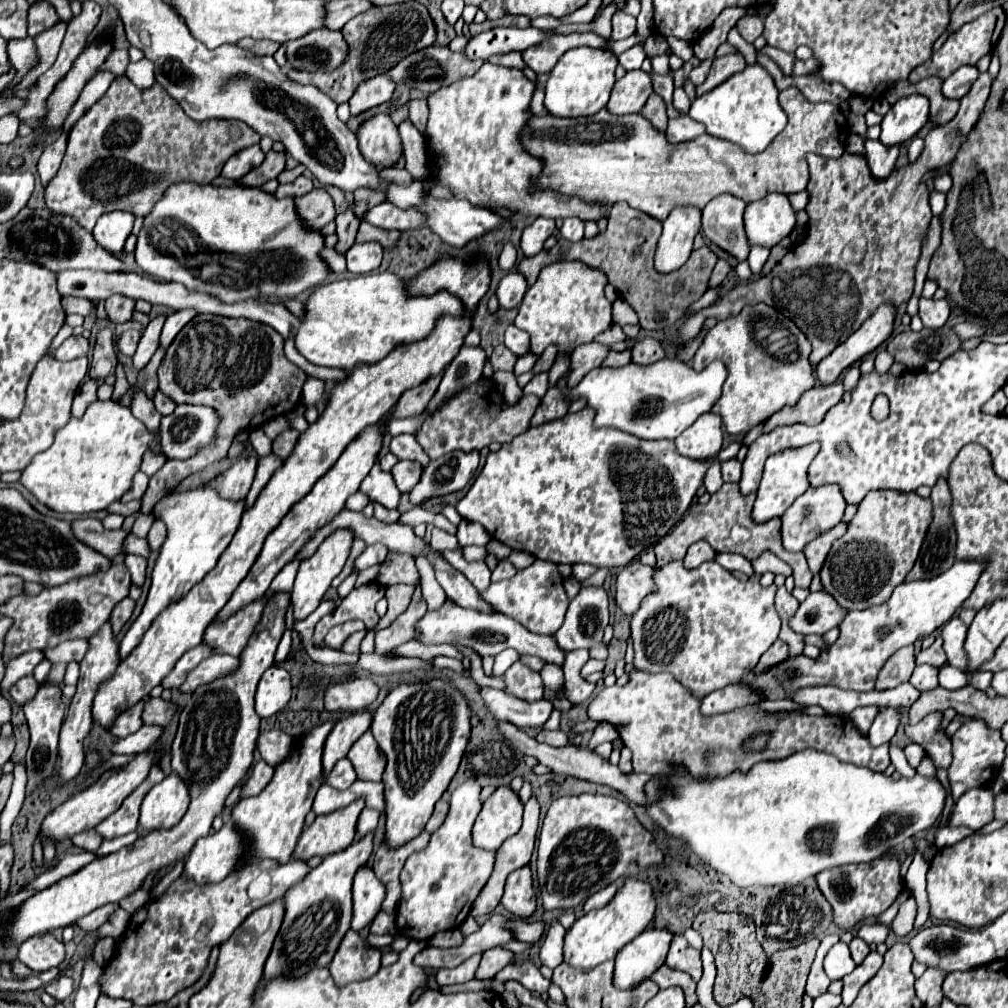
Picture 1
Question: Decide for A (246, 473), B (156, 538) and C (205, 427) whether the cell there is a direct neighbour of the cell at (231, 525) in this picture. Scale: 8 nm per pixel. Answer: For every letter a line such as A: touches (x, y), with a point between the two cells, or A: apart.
A: touches (222, 495)
B: touches (166, 530)
C: apart

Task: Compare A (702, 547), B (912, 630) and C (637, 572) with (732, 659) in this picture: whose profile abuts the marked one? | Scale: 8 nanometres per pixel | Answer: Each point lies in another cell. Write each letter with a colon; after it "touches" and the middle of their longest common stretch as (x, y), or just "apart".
A: touches (697, 566)
B: touches (745, 673)
C: touches (650, 593)

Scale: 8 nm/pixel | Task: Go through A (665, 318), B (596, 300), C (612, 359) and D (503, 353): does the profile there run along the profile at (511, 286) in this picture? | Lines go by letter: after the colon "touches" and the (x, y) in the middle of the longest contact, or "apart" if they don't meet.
A: touches (522, 276)
B: touches (522, 297)
C: apart
D: apart

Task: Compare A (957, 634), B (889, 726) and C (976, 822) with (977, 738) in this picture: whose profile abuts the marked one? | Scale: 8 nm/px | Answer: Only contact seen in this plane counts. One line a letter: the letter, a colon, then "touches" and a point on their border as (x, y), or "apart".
A: apart
B: apart
C: touches (960, 797)

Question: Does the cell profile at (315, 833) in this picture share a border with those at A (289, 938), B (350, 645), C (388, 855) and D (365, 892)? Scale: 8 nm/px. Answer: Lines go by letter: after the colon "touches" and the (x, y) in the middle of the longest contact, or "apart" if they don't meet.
A: touches (339, 850)
B: apart
C: apart
D: apart

